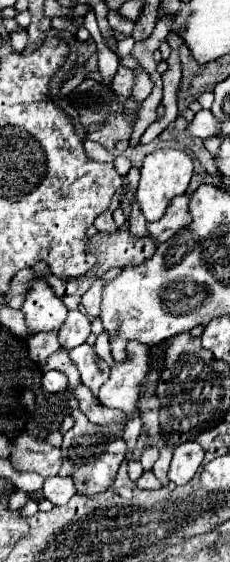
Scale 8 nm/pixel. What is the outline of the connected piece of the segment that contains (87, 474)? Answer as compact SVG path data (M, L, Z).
M76 404L70 406L70 414L74 416L74 426L64 434L64 442L60 446L60 450L64 452L64 464L60 468L60 476L74 478L80 496L96 496L112 486L114 476L120 468L120 460L124 460L124 456L122 458L114 456L118 452L108 452L108 446L96 446L96 444L122 440L122 432L112 432L112 428L100 428L96 424L88 424L88 428L84 428L84 414L78 410Z

